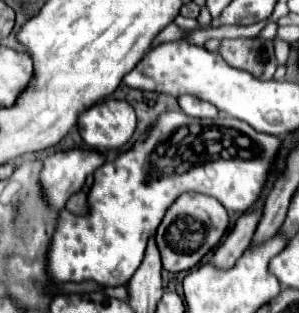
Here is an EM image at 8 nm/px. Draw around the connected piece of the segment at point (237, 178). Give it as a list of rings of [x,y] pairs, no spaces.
[[[185,112],[159,114],[129,150],[121,152],[115,160],[105,162],[101,168],[95,170],[95,182],[89,192],[89,216],[75,216],[65,210],[61,212],[47,256],[49,274],[59,282],[95,280],[103,286],[127,284],[143,260],[149,238],[153,238],[161,218],[165,216],[167,208],[179,198],[179,194],[199,192],[205,196],[213,196],[229,212],[243,214],[257,202],[267,180],[267,172],[277,156],[279,144],[281,142],[277,136],[257,132],[249,124],[233,120],[231,116],[201,120],[185,116]]]

